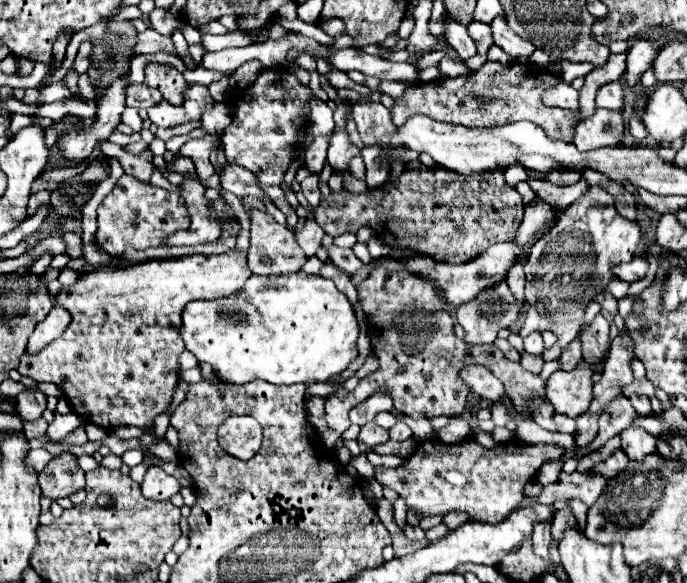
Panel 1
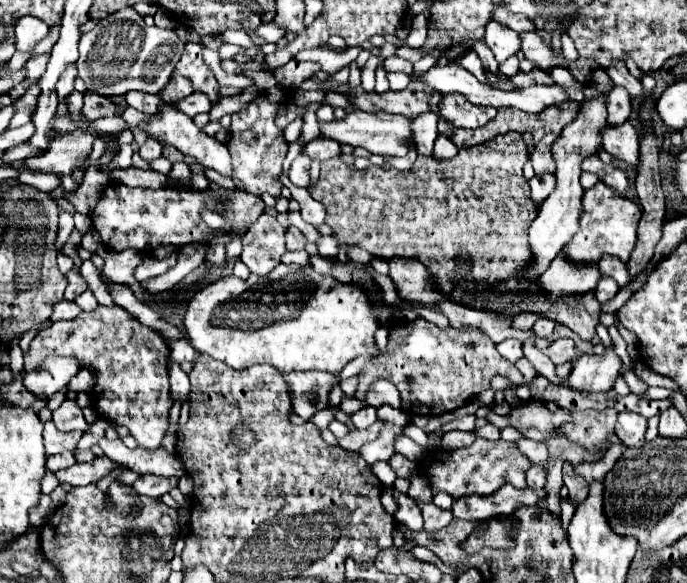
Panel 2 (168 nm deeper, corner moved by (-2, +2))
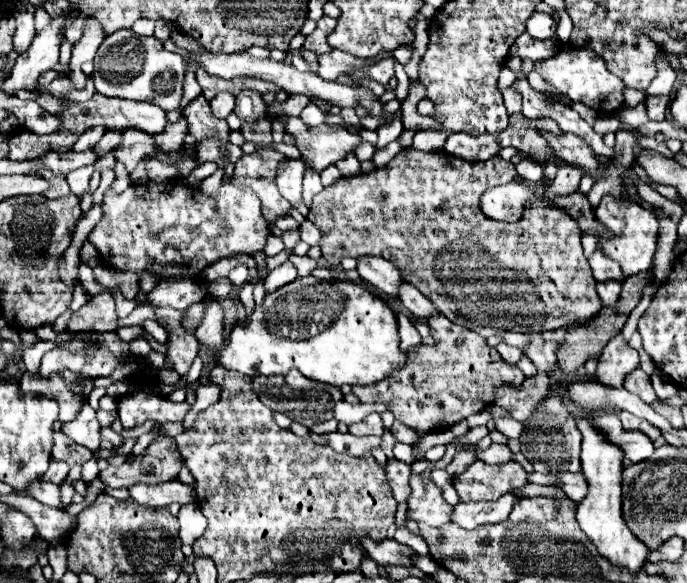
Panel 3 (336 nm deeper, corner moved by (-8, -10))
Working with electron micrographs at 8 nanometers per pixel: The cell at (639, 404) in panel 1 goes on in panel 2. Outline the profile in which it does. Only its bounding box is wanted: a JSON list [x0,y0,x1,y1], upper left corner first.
[622,370,648,396]

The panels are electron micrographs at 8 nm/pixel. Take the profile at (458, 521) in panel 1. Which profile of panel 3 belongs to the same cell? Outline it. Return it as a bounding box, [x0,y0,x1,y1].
[452,492,520,530]

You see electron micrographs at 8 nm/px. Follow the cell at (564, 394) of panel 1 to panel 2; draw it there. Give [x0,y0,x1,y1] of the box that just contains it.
[568,346,622,392]

